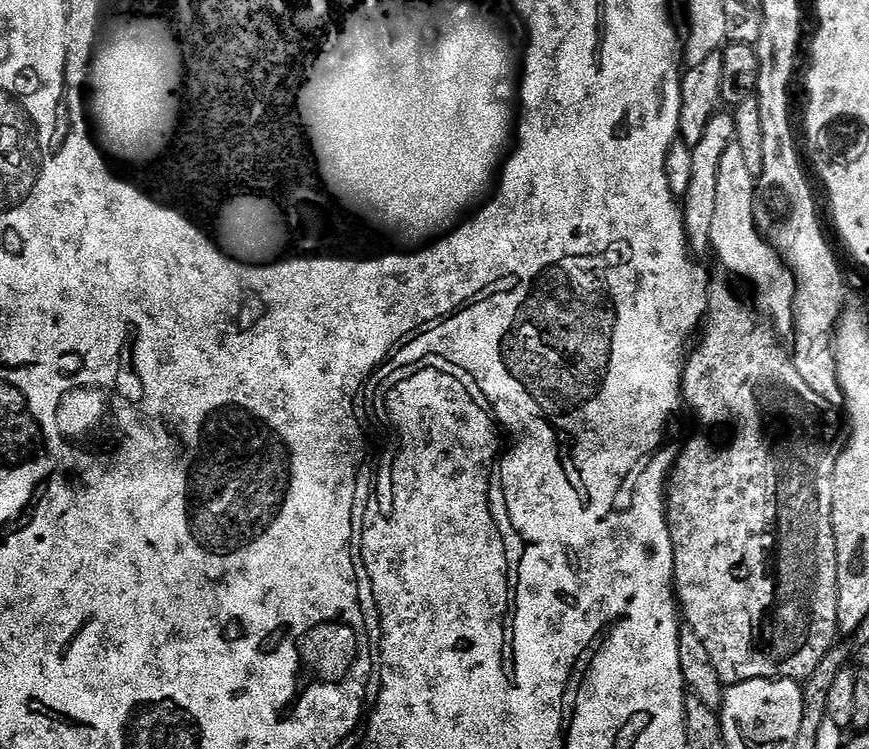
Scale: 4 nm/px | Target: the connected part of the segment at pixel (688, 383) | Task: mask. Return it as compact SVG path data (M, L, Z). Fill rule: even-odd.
M712 294L708 297L708 311L699 337L700 345L698 340L687 353L682 377L683 403L692 407L700 429L689 438L684 449L679 449L676 466L671 469L666 480L666 515L672 535L672 575L678 608L687 627L692 628L694 634L698 634L702 640L702 646L706 646L706 654L710 654L710 662L714 670L718 670L718 678L725 686L751 680L805 682L838 640L836 610L840 606L840 598L836 587L836 547L832 529L832 479L838 448L828 441L828 432L820 421L820 408L809 397L808 384L803 374L792 365L793 357L788 357L780 349L776 341L777 333L767 323L761 322L749 305L748 308L736 296Z

